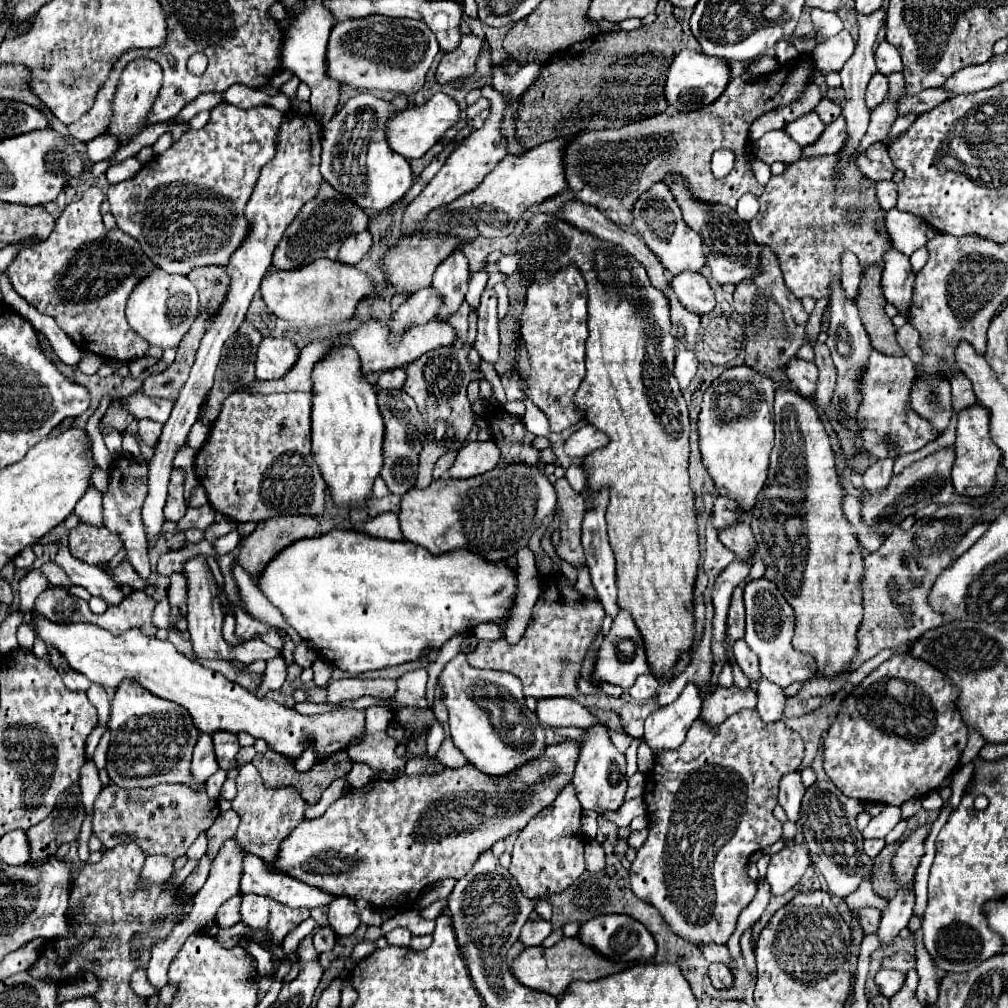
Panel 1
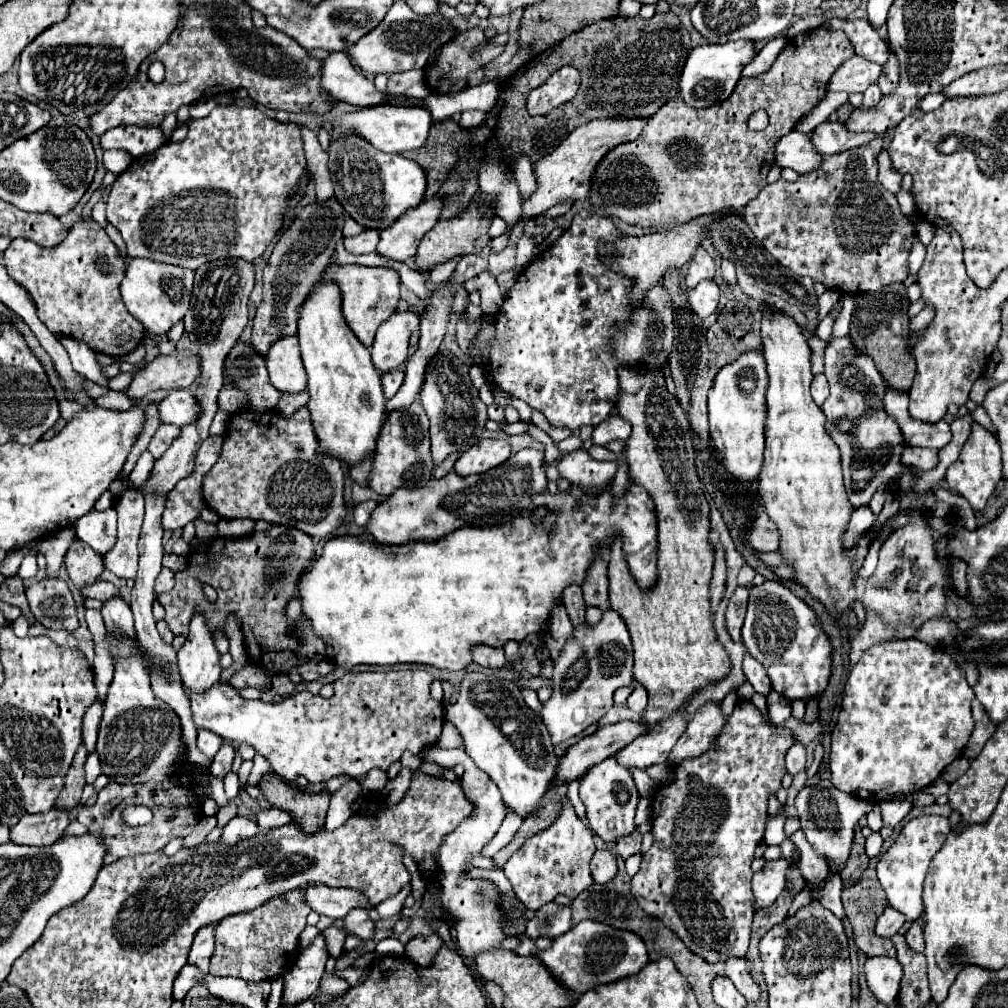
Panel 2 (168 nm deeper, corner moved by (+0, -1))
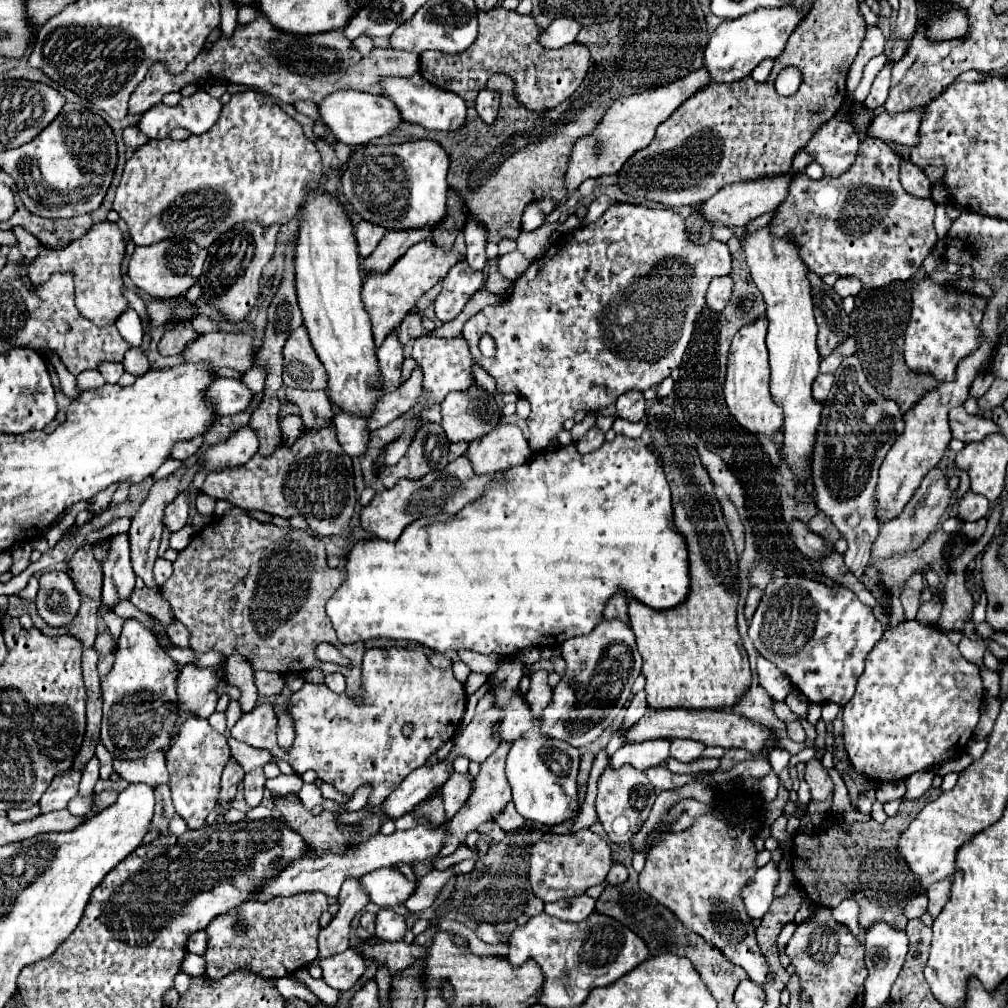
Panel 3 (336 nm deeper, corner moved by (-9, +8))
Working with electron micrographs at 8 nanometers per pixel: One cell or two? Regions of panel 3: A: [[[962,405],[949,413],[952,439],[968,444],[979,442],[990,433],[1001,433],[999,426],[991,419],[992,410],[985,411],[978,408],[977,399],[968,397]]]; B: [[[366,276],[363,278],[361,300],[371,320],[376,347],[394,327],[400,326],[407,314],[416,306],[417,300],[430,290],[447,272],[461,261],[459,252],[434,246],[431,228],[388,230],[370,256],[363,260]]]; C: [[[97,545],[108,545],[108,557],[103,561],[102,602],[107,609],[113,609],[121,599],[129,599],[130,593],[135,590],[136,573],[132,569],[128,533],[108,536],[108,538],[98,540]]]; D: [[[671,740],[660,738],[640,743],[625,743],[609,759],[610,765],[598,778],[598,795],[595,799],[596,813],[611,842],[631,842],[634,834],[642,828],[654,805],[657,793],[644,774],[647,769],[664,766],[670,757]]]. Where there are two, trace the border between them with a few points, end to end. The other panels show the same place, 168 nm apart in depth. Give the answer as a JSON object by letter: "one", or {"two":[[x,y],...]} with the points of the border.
{"A":{"two":[[963,406],[970,414],[990,418]]},"B":{"two":[[430,237],[414,243],[387,269],[383,271],[368,271],[366,273]]},"C":"one","D":{"two":[[610,765],[621,766],[629,764],[643,771]]}}

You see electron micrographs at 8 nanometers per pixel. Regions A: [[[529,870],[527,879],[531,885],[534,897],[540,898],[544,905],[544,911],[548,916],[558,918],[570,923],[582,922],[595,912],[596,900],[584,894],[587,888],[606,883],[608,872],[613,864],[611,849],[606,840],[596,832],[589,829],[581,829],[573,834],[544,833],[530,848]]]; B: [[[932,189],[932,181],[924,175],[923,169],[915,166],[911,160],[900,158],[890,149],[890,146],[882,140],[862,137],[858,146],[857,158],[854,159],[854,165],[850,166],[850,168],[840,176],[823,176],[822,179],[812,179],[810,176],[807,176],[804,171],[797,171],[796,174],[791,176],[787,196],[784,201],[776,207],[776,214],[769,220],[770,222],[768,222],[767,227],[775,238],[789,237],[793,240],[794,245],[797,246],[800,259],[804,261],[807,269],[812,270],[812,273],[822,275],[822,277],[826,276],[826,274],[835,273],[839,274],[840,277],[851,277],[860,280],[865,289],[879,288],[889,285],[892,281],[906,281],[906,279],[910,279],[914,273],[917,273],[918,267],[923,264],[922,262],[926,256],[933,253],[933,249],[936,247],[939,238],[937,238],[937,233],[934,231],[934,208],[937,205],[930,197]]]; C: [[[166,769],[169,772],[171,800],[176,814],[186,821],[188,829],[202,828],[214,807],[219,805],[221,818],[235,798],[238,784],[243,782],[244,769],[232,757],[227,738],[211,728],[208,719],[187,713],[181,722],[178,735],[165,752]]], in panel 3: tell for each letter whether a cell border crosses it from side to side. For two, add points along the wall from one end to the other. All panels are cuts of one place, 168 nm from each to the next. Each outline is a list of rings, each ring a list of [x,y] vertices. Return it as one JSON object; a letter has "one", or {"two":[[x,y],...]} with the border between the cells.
{"A":{"two":[[583,894],[562,897],[545,903]]},"B":{"two":[[901,158],[898,166],[898,177],[901,185],[915,196],[930,198]]},"C":{"two":[[230,754],[220,777],[219,804]]}}

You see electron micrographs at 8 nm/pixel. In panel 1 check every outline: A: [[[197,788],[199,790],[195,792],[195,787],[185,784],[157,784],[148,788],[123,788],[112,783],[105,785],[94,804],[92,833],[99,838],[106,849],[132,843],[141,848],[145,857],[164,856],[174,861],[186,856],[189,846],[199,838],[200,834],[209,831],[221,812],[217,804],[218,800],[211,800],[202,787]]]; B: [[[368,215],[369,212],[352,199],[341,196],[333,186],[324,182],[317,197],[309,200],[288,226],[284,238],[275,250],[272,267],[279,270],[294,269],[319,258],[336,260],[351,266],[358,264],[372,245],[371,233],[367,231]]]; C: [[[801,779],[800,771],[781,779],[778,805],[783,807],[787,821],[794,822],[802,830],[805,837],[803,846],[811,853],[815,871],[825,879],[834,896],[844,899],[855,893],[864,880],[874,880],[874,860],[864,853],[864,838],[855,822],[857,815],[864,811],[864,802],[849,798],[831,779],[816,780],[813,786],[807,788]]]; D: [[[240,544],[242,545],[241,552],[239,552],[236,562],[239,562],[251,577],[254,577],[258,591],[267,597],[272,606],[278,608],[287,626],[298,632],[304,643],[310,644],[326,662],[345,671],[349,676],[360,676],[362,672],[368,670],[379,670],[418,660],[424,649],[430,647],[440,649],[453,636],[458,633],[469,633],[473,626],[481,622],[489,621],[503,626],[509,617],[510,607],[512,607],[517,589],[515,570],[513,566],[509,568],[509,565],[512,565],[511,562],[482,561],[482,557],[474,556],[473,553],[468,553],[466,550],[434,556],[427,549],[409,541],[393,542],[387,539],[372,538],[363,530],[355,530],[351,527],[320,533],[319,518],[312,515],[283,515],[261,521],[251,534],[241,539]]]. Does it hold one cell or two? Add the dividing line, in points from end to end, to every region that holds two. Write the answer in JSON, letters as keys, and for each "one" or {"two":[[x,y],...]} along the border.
{"A":"one","B":{"two":[[366,231],[359,231],[349,235],[338,249],[337,260]]},"C":{"two":[[806,788],[799,807],[798,824]]},"D":{"two":[[320,534],[296,539],[289,545],[286,545],[254,577]]}}

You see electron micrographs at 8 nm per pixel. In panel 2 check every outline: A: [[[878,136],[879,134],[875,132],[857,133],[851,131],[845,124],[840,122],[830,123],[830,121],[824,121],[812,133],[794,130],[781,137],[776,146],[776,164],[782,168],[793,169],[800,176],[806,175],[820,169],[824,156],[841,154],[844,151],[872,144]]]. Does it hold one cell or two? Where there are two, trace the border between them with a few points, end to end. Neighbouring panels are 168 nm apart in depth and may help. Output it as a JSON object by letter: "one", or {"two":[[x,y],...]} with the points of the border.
{"A":{"two":[[811,133],[812,142],[823,156]]}}

